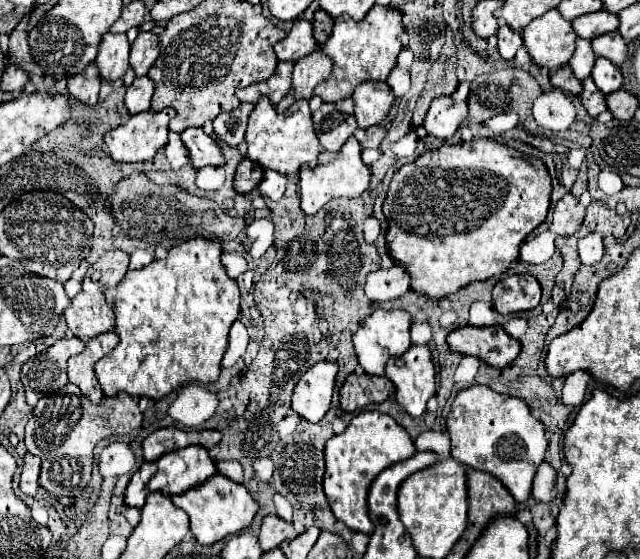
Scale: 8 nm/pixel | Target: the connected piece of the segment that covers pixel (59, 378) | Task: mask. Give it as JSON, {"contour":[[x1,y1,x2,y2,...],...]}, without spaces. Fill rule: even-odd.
{"contour":[[67,334,21,366,21,382,31,406,35,406,39,398,43,398,41,392,55,392,69,382,67,360,69,356,83,352,83,348,85,342,81,338]]}

